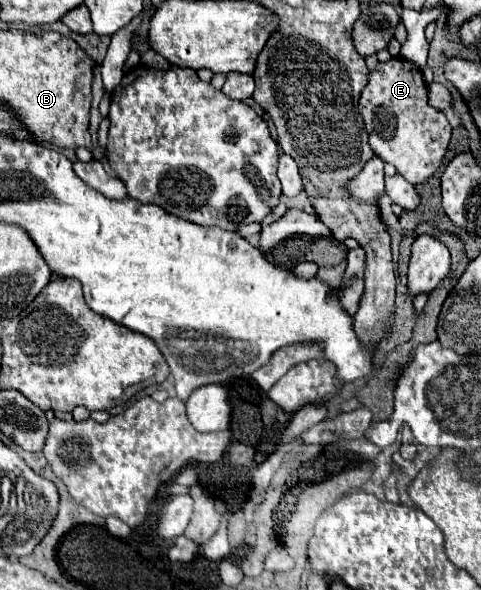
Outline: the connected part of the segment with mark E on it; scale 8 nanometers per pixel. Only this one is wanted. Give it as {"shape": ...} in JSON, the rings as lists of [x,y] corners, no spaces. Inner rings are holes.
{"shape":[[[401,57],[377,63],[377,67],[369,73],[367,87],[361,93],[359,111],[365,119],[373,151],[383,161],[395,165],[397,173],[411,185],[423,183],[441,167],[451,139],[451,125],[445,113],[427,103],[427,85],[417,65]]]}

